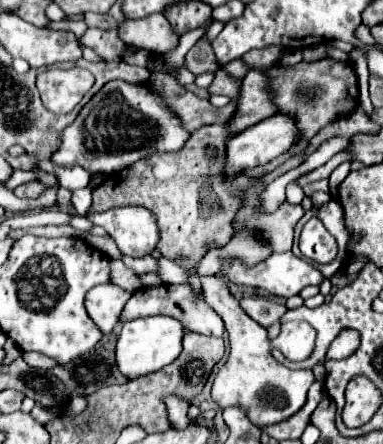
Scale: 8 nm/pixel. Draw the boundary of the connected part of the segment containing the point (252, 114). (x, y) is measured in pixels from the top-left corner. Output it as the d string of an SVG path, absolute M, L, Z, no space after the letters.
M251 69L239 87L237 97L237 109L233 117L225 123L229 137L245 131L245 127L253 127L255 123L261 123L263 119L275 115L277 109L273 109L269 93L267 93L267 79L261 71Z

